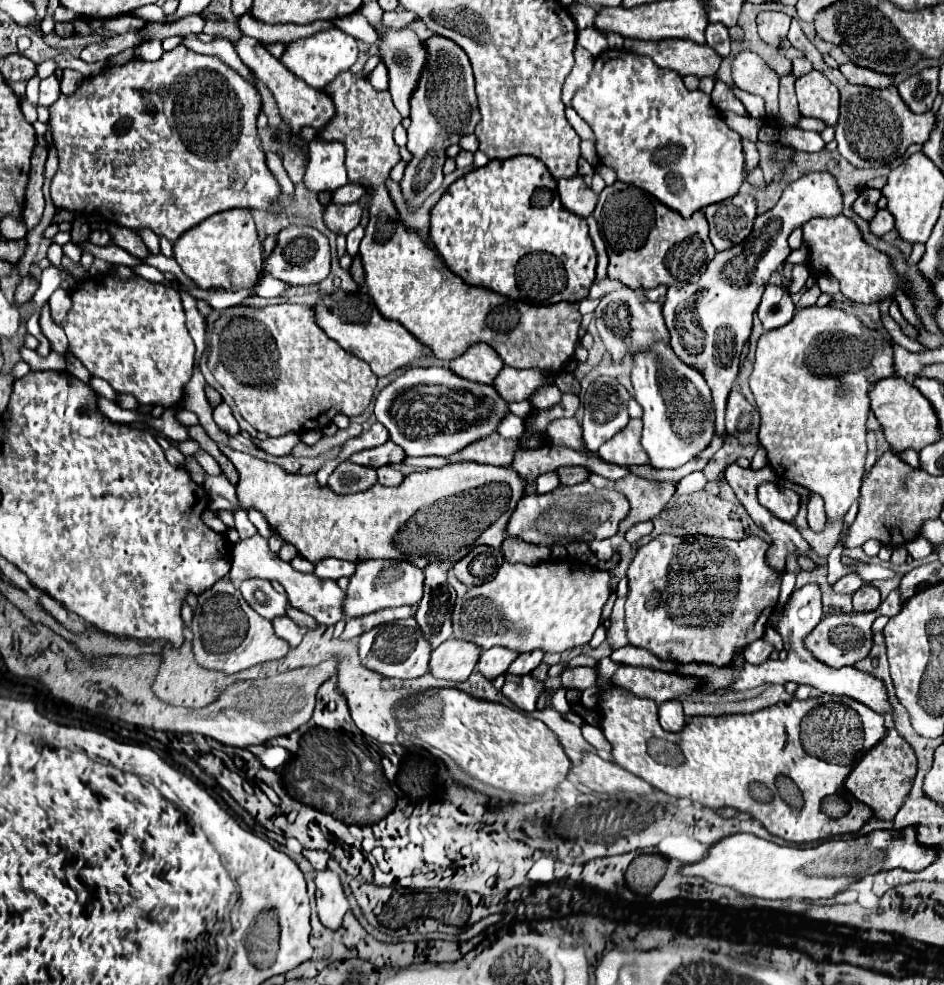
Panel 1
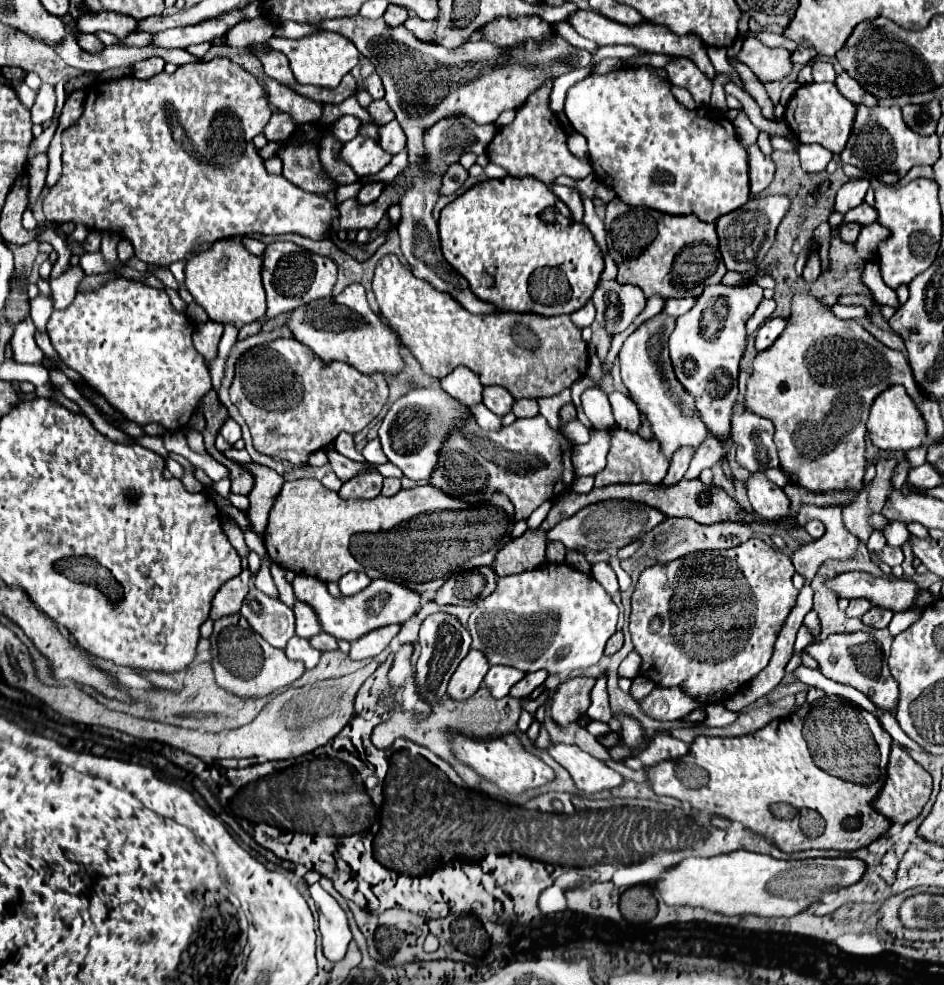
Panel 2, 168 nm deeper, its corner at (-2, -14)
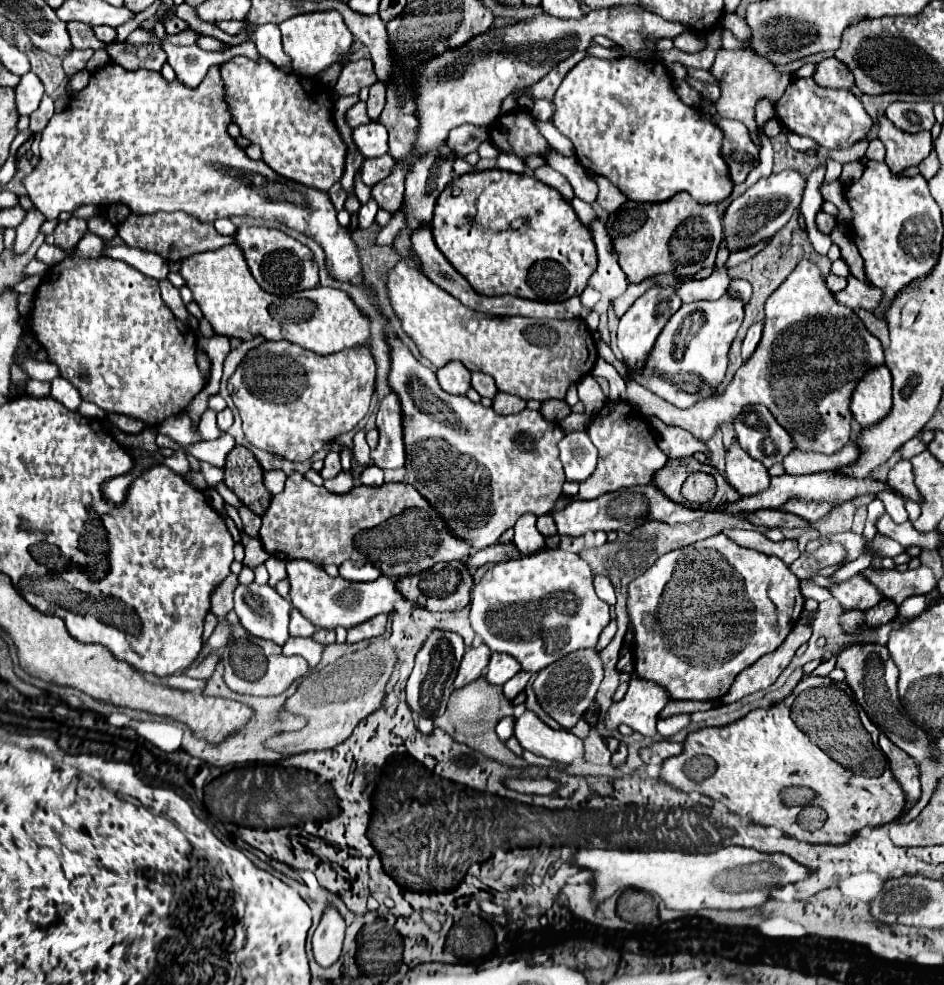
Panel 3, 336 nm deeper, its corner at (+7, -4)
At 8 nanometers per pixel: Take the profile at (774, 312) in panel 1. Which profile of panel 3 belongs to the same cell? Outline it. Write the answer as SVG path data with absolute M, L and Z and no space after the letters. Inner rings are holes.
M756 322L756 324L748 330L748 334L746 334L744 342L742 342L742 360L744 360L744 362L754 354L760 338L762 338L762 322Z

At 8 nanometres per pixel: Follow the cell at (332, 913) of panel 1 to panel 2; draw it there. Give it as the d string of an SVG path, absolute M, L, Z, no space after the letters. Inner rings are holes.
M319 882L311 886L311 896L319 908L319 932L323 938L323 954L329 960L337 962L345 956L347 944L351 942L347 914L339 906L339 902L323 890Z

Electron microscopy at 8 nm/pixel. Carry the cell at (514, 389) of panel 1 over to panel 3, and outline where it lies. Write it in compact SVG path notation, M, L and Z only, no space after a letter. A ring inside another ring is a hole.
M474 372L474 374L472 374L472 388L474 388L480 396L486 396L486 398L494 398L496 392L498 392L494 378L490 378L488 374L482 374L482 372Z

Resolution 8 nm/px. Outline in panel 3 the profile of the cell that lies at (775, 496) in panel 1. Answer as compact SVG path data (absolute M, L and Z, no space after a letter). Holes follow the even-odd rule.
M734 442L726 450L726 472L724 472L724 476L742 496L758 494L758 492L766 490L766 486L770 484L768 470L758 460L750 458L750 454L746 454L738 446L738 442Z

